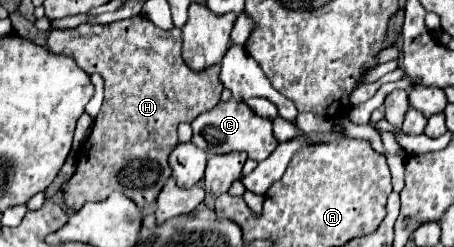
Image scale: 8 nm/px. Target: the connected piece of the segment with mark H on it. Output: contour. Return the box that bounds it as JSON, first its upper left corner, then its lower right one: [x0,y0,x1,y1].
[47,16,223,212]

